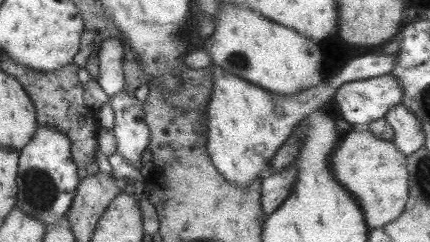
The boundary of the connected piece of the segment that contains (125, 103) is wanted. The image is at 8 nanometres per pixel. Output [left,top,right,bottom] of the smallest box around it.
[109,91,150,172]

